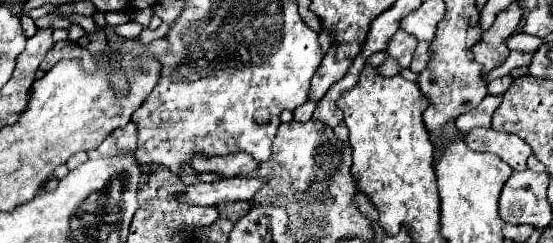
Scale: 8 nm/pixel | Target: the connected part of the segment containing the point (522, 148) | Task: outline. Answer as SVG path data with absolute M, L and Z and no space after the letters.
M471 129L465 133L465 143L473 151L487 151L499 155L515 171L527 169L527 157L531 155L531 147L515 135L497 133L493 129Z

